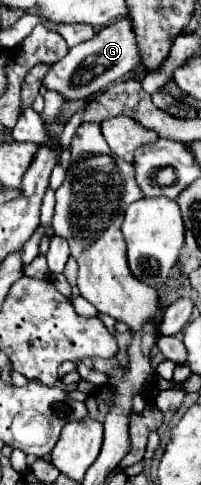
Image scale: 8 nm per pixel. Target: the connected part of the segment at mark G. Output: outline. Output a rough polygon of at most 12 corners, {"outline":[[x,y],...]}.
{"outline":[[129,17],[49,67],[43,85],[83,99],[139,65]]}

